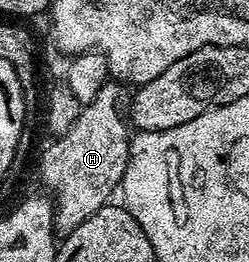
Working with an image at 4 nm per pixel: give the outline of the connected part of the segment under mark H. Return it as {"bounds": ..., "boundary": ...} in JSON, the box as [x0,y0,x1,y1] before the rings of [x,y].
{"bounds":[39,83,132,235],"boundary":[[[108,83],[105,87],[101,87],[101,91],[97,91],[97,95],[88,105],[82,106],[76,122],[69,131],[56,136],[51,141],[52,145],[40,155],[39,177],[43,180],[44,187],[48,189],[44,190],[53,198],[56,234],[66,235],[72,233],[77,227],[81,227],[81,223],[85,223],[89,215],[101,211],[101,207],[112,200],[111,192],[114,189],[116,192],[122,186],[132,138],[132,134],[127,133],[129,125],[124,117],[128,109],[128,90],[122,84]]]}

